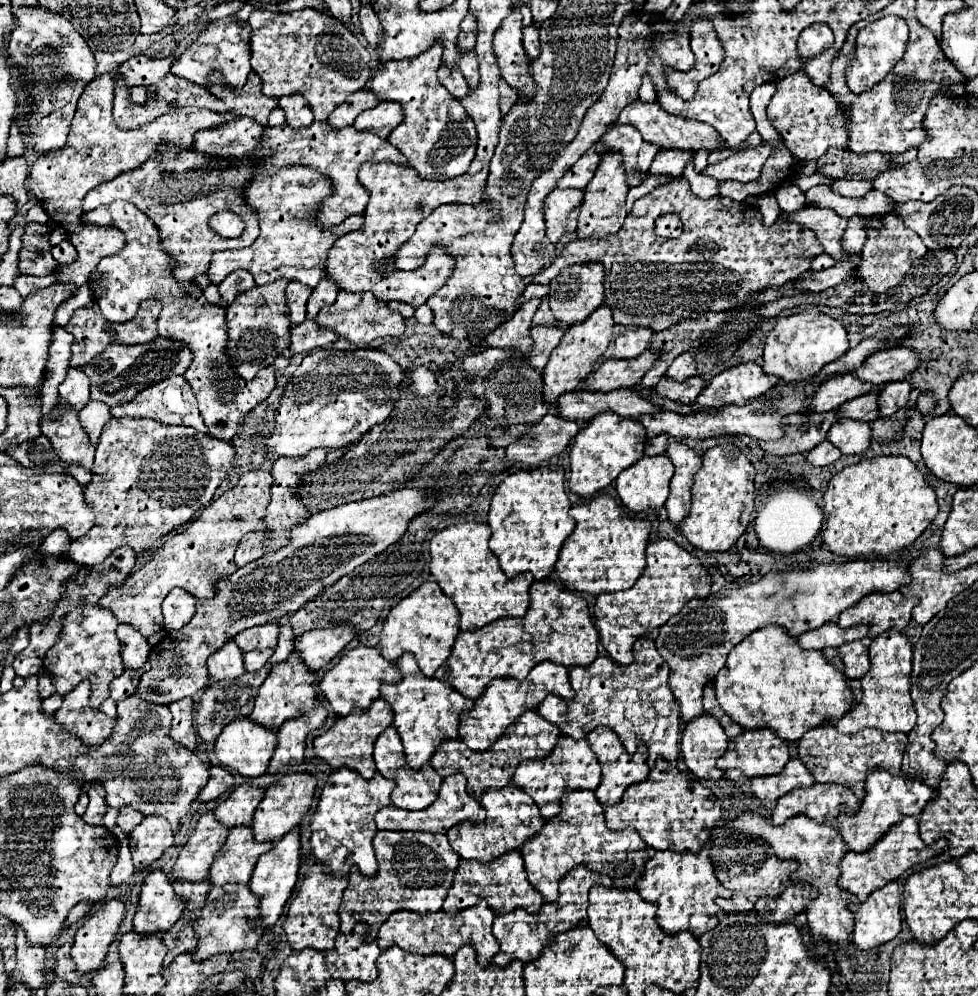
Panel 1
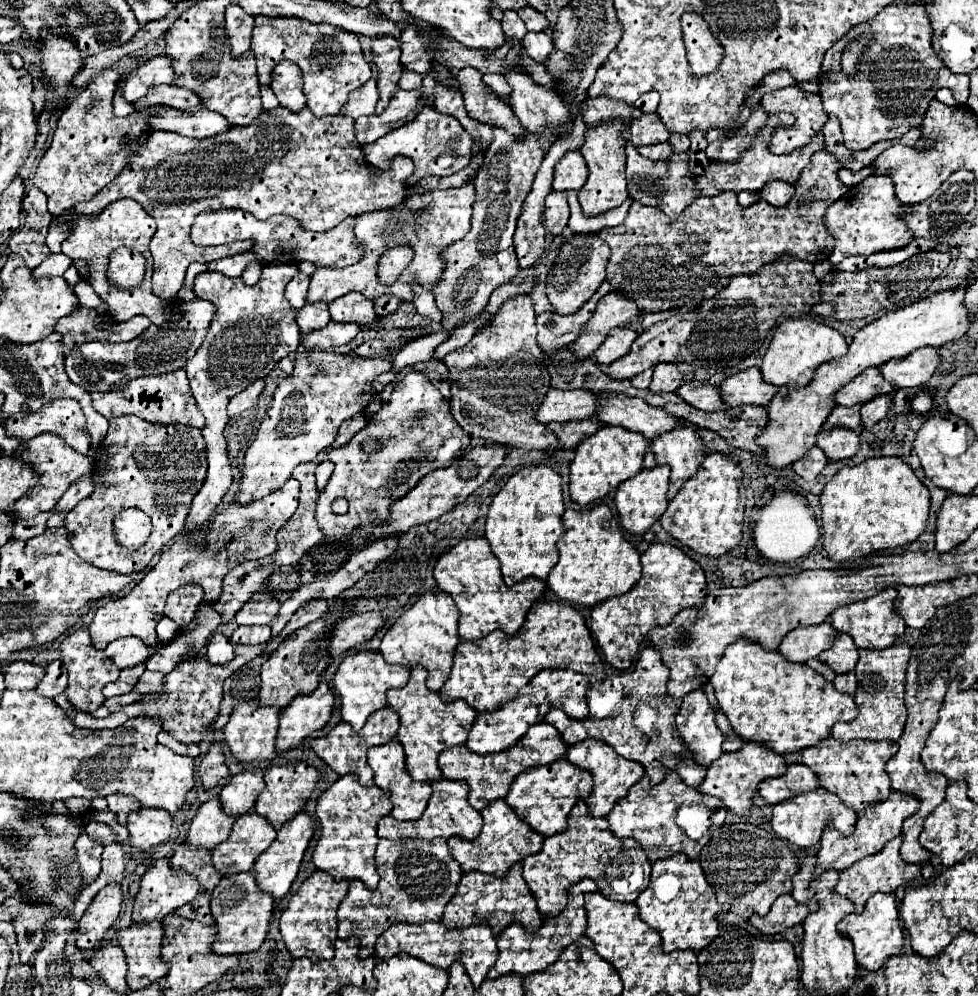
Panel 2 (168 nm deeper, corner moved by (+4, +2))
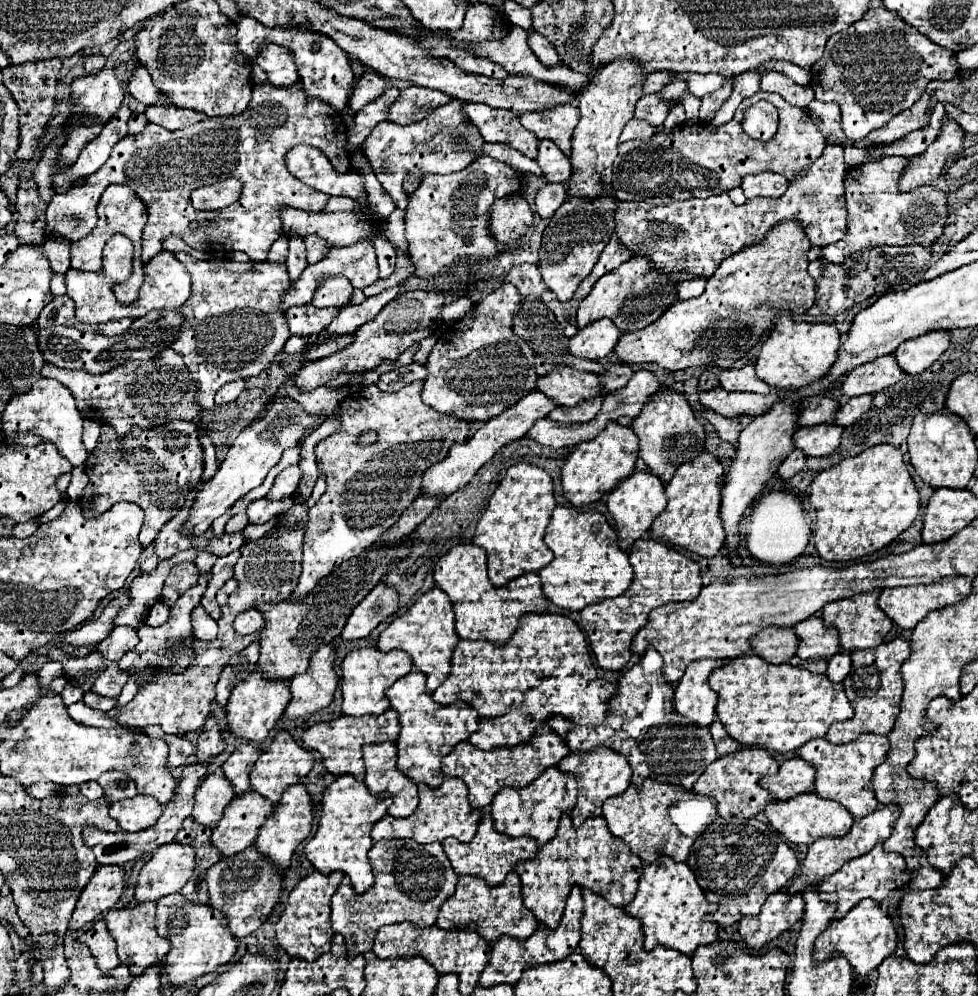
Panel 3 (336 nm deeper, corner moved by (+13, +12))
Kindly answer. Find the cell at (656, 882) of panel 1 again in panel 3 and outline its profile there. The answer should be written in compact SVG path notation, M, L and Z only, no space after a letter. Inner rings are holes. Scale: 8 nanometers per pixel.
M666 856L644 866L644 874L638 882L638 892L624 910L642 922L646 950L662 944L684 954L694 954L692 950L706 946L718 938L718 924L706 920L706 916L714 912L714 904L706 900L702 888L694 878L694 872L686 862L674 862Z

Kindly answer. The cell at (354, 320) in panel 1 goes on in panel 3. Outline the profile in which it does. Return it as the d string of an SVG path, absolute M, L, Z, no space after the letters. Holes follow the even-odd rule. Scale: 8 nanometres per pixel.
M334 276L334 278L326 278L326 282L322 282L322 286L318 286L312 304L318 308L342 308L348 306L352 300L352 292L354 288L350 286L350 280L342 278L342 276Z

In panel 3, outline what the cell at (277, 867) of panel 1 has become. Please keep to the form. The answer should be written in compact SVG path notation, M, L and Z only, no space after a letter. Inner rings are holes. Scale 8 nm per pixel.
M296 784L296 786L290 786L284 794L282 794L282 800L276 804L274 808L274 814L266 820L266 824L262 826L254 846L258 846L258 852L262 856L266 856L270 862L274 862L274 866L278 866L280 872L284 872L288 866L290 866L290 858L296 850L296 846L310 836L310 830L312 830L312 800L310 800L310 794L306 790L304 784Z

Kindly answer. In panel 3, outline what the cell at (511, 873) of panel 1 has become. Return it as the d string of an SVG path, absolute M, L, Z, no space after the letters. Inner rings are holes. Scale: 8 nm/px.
M510 872L500 886L488 886L486 880L482 880L480 876L462 874L462 876L458 876L456 892L442 904L436 924L440 928L446 928L446 930L452 930L452 928L474 930L480 936L484 936L490 944L496 938L500 938L502 934L508 934L508 936L524 940L538 928L538 920L524 906L520 888L522 886L520 886L520 878L518 878L516 872Z

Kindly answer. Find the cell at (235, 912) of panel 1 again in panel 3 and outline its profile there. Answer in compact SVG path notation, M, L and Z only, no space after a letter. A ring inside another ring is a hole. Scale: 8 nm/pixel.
M250 846L240 854L234 854L230 858L222 858L220 862L216 862L206 872L206 880L210 890L210 906L220 910L226 916L228 930L238 940L246 938L256 928L260 928L262 920L266 920L272 908L278 904L278 896L282 890L280 872L276 872L274 864L268 862L262 854L258 854L254 846Z

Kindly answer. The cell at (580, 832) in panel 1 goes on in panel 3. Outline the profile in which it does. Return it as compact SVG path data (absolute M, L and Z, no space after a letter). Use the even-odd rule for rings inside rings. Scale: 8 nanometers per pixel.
M562 814L556 836L538 848L534 858L516 864L516 872L522 880L524 904L548 928L558 926L574 884L590 888L614 906L626 906L630 898L634 898L642 870L642 860L630 852L630 846L622 838L610 834L602 816L586 818L580 828L574 828L570 814Z

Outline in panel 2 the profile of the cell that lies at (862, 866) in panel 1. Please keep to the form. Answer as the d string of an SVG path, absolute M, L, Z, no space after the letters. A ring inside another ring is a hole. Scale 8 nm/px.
M901 836L893 838L891 842L885 844L885 848L873 856L867 856L859 862L855 862L851 868L843 870L839 876L839 882L835 886L835 892L839 892L841 896L849 898L855 904L855 912L863 912L865 902L869 896L873 896L875 892L895 892L899 886L903 886L907 882L907 864L903 862L901 854L899 854L899 846L901 846Z

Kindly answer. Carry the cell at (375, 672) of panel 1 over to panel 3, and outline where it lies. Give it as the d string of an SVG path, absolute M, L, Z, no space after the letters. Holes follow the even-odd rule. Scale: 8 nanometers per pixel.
M358 648L352 650L340 664L342 670L342 712L346 716L364 716L364 714L382 714L390 708L390 702L386 698L386 688L392 686L398 678L406 676L412 670L410 658L406 658L406 652L392 650L392 652L380 652L378 648Z

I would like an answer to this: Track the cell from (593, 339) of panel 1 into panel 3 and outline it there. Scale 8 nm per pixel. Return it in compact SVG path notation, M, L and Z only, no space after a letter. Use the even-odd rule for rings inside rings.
M630 258L616 270L604 274L590 294L580 302L578 306L578 328L582 330L590 322L596 322L600 318L612 320L622 332L634 332L640 328L646 328L650 322L654 322L664 310L668 310L676 296L676 284L664 278L662 272L650 270L650 264L646 258Z

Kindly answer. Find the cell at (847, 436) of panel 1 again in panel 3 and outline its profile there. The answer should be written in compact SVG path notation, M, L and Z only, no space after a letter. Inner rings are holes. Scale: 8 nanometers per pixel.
M838 424L802 426L794 434L796 448L804 450L806 456L828 456L840 446L844 428Z

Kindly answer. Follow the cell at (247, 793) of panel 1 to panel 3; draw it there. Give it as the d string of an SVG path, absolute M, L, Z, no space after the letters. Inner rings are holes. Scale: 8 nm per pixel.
M240 744L240 746L230 754L230 758L222 764L224 776L226 776L226 778L230 780L230 784L234 786L236 796L250 790L248 776L250 776L250 772L252 772L252 766L254 766L254 762L258 760L258 756L260 756L260 748L256 748L256 746L252 746L252 744Z

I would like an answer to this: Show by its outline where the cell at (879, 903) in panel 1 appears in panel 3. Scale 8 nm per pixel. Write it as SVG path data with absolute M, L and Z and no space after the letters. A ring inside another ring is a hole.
M864 898L844 918L832 920L830 926L816 938L816 944L814 944L816 960L826 960L842 952L850 960L856 974L868 976L884 958L888 958L896 950L896 940L898 936L896 936L894 924L886 916L882 906L872 898Z

